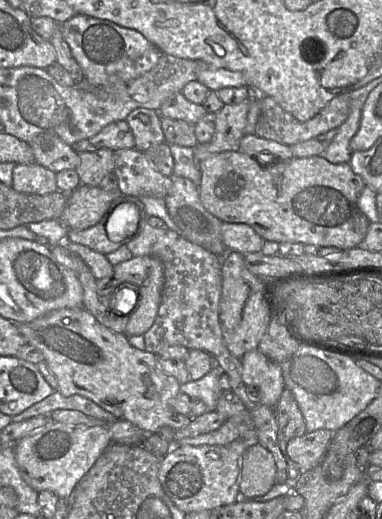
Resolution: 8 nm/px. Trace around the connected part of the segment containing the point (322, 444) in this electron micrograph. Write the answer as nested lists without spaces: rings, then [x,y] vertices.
[[[318,429],[288,442],[287,453],[298,465],[300,473],[308,472],[321,463],[333,434],[328,429]]]

